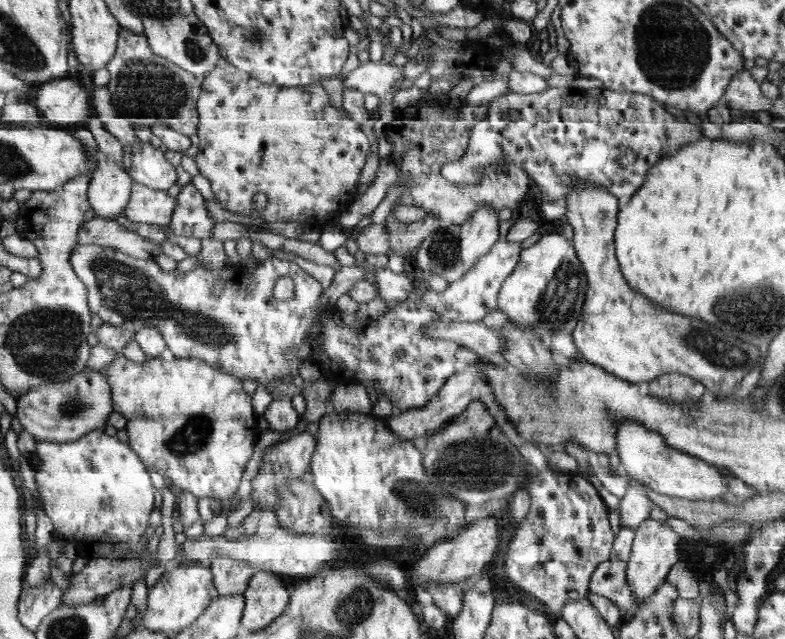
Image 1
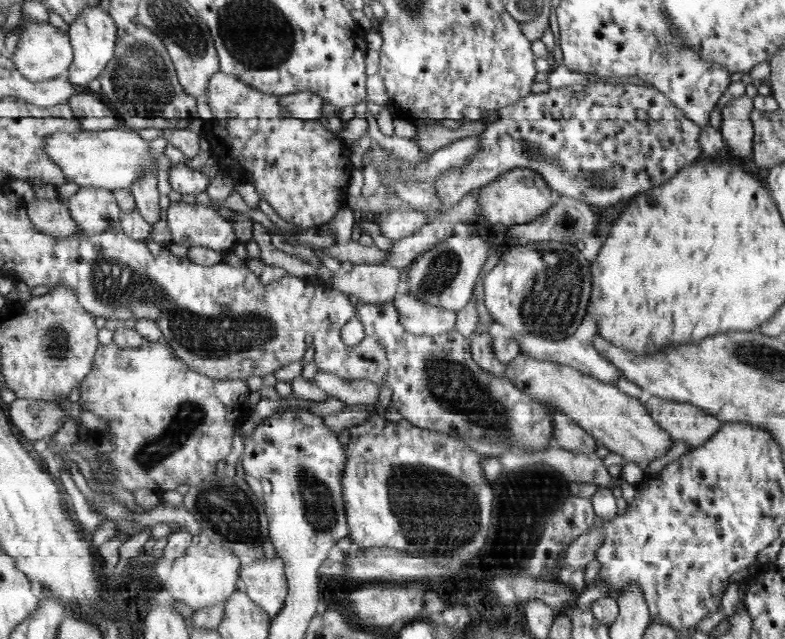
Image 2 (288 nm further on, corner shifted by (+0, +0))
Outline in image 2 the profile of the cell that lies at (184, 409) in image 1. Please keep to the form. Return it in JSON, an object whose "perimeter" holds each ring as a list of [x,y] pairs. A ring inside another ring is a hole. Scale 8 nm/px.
{"perimeter":[[[101,344],[95,368],[81,384],[81,400],[85,410],[101,416],[111,424],[111,430],[105,432],[117,444],[113,456],[115,466],[119,468],[117,478],[129,492],[137,492],[141,488],[153,490],[177,490],[179,486],[201,486],[209,480],[217,464],[223,462],[231,450],[235,440],[235,430],[247,420],[251,408],[247,406],[251,390],[245,380],[215,380],[201,372],[195,372],[187,366],[187,362],[171,350],[171,346],[163,344],[145,344],[141,348],[119,348],[115,344]]]}

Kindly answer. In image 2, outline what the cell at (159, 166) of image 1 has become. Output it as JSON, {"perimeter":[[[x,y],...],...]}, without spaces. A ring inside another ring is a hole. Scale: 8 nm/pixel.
{"perimeter":[[[179,162],[175,168],[167,168],[169,170],[169,184],[173,188],[173,198],[177,196],[185,196],[185,194],[199,194],[199,192],[207,192],[211,186],[211,178],[203,172],[195,172],[191,170],[191,166],[185,166],[183,162]]]}

